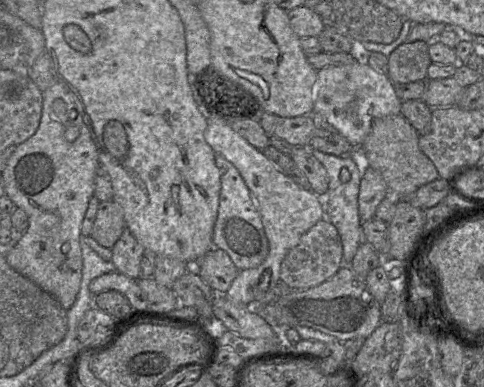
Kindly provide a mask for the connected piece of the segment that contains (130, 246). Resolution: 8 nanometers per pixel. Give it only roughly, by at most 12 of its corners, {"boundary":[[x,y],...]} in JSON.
{"boundary":[[126,226],[112,248],[116,271],[140,279],[145,248]]}

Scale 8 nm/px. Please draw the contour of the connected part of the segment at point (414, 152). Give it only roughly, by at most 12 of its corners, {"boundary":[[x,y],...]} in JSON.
{"boundary":[[404,116],[373,120],[361,145],[395,199],[439,178]]}

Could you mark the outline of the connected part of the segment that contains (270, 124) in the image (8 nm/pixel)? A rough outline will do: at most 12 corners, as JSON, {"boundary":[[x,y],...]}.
{"boundary":[[264,112],[269,137],[309,147],[316,129],[312,115],[280,117]]}

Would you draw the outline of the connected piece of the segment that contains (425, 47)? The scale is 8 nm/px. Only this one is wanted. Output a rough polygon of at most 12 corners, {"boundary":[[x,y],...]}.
{"boundary":[[403,42],[388,56],[393,84],[426,81],[429,43]]}

